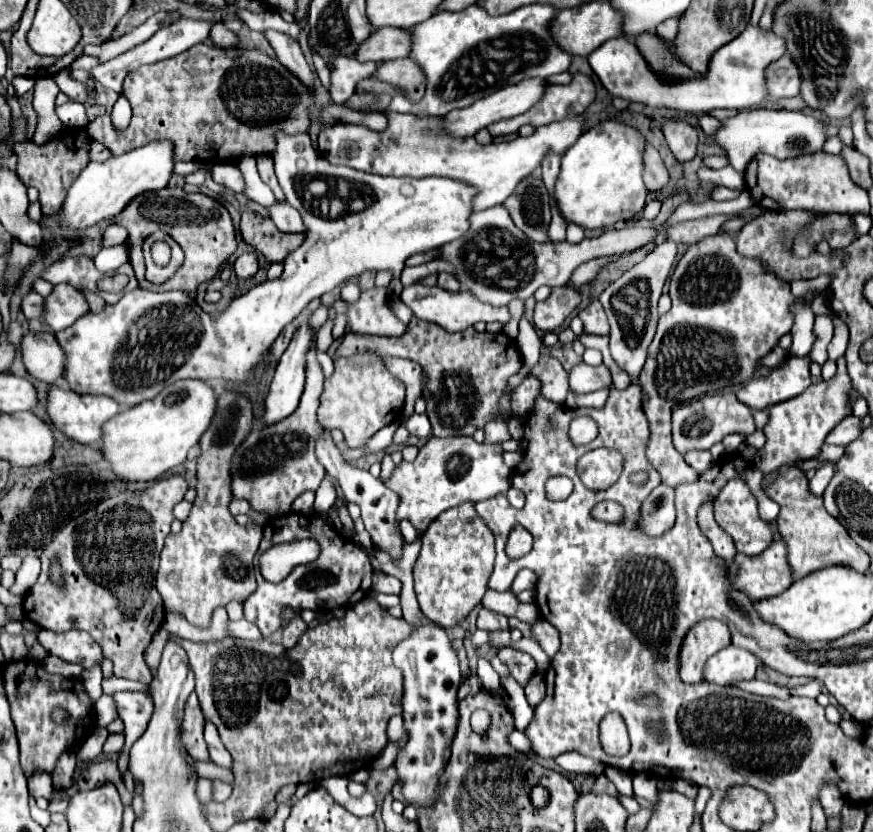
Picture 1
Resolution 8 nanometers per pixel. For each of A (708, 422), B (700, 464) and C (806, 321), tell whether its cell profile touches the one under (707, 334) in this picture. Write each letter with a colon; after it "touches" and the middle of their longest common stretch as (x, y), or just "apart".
A: touches (687, 400)
B: touches (690, 465)
C: touches (793, 313)

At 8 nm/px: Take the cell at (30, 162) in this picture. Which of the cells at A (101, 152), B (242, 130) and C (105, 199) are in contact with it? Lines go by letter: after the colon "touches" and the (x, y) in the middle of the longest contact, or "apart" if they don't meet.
A: touches (89, 149)
B: touches (88, 133)
C: touches (72, 184)

